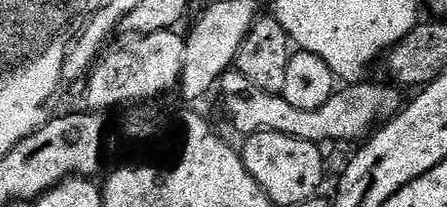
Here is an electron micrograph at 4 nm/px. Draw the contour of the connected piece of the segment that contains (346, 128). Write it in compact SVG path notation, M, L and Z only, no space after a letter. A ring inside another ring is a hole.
M234 70L223 73L217 85L217 93L219 92L219 100L223 103L224 114L231 119L231 124L240 132L240 137L246 138L258 132L276 132L323 146L326 145L326 140L362 141L372 135L376 125L390 120L404 107L405 100L399 97L398 87L387 82L367 83L351 82L340 87L331 95L329 102L325 102L325 106L317 106L317 110L297 110L297 106L292 106L283 95L260 90L253 86L253 82L249 82L249 78L245 78L245 74Z

